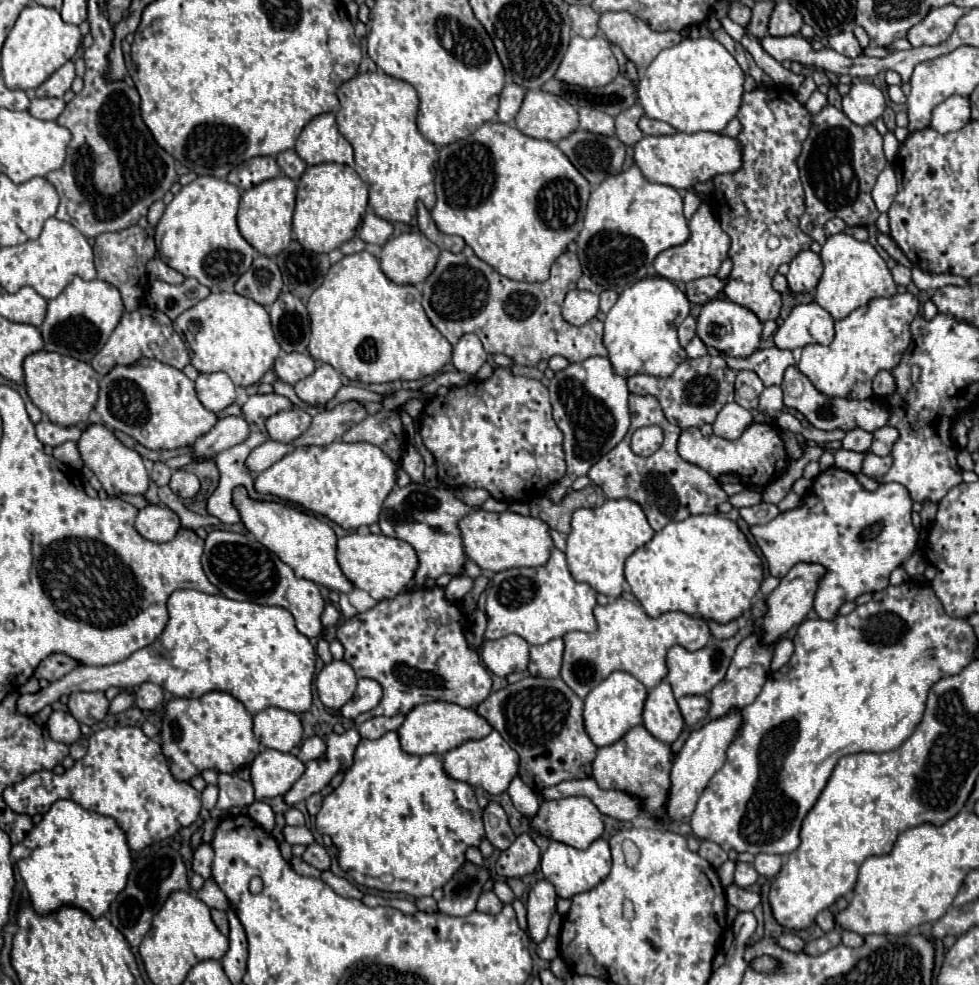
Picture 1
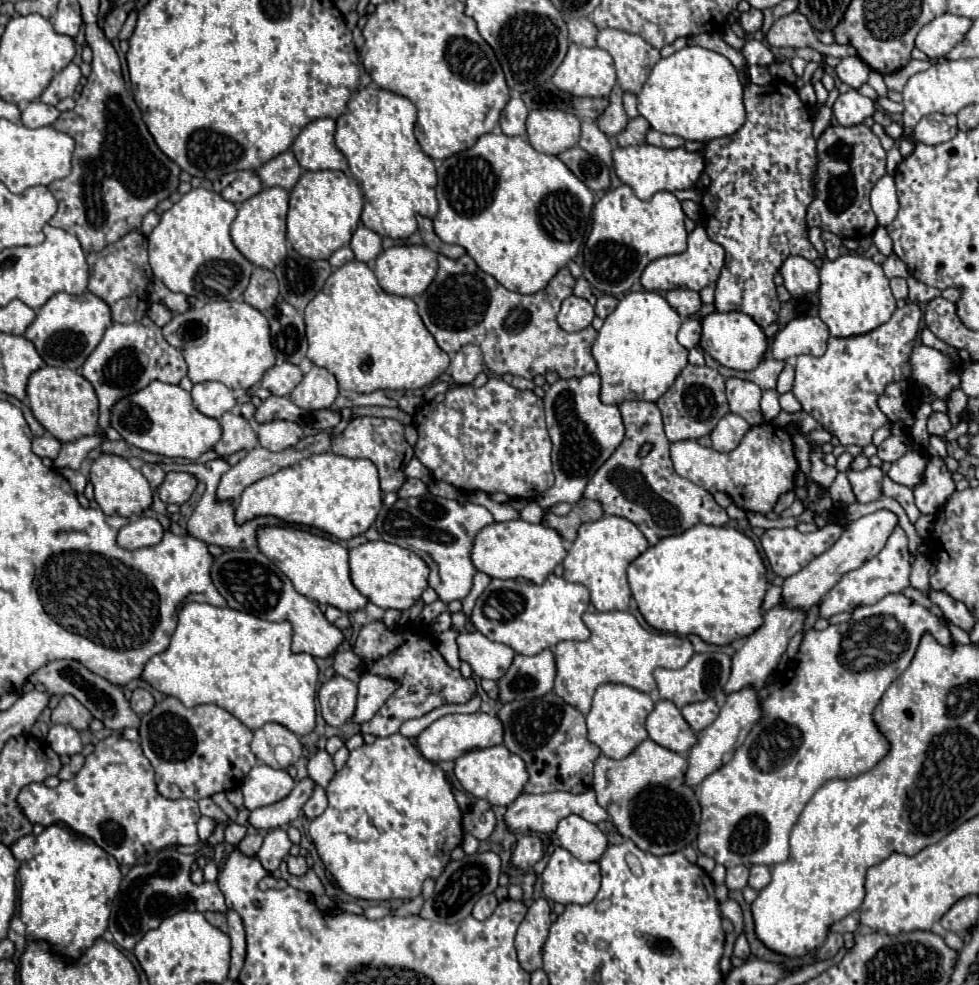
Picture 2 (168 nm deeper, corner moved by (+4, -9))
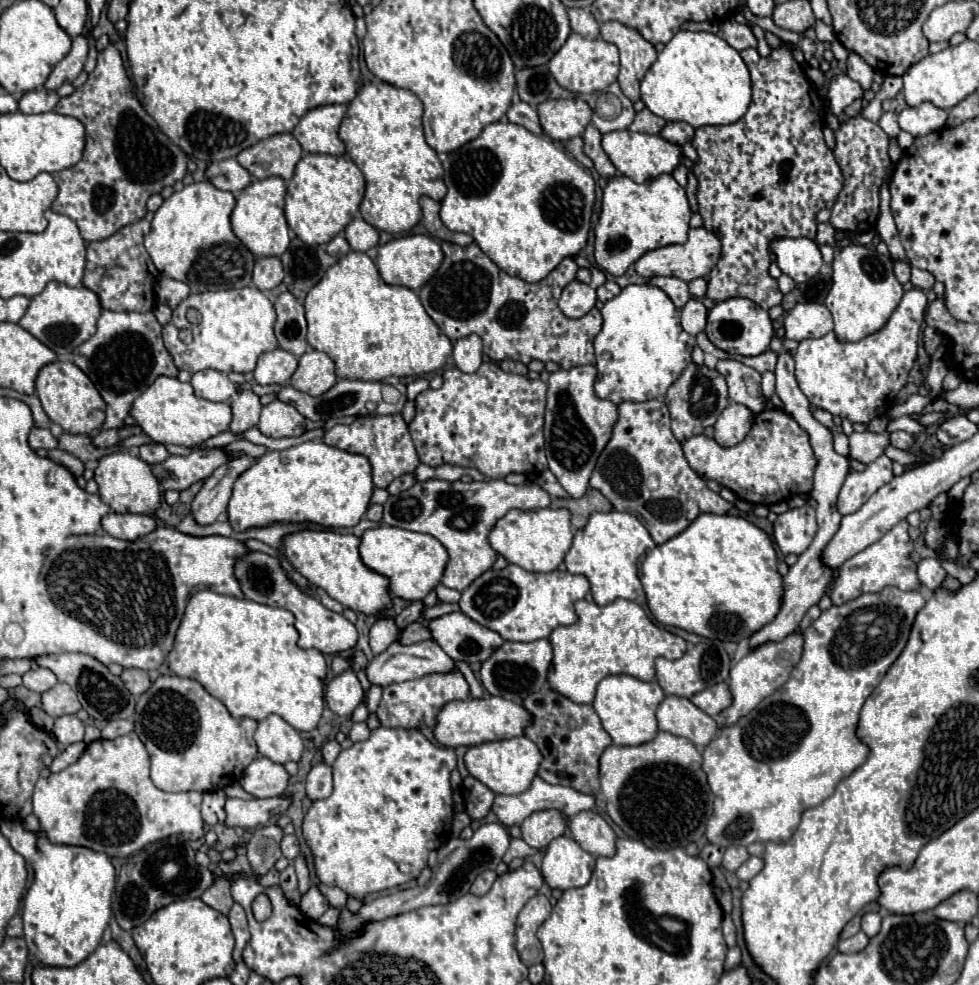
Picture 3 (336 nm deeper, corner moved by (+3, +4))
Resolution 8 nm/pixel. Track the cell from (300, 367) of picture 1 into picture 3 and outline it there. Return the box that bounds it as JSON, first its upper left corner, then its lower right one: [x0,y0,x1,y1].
[254,349,298,385]

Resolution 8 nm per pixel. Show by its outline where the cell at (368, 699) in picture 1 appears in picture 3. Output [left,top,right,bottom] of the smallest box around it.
[366,639,454,685]

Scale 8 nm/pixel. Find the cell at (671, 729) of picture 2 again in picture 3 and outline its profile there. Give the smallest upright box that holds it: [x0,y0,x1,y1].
[656,697,718,747]

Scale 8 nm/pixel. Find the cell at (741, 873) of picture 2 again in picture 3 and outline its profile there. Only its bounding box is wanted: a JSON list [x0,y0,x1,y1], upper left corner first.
[722,847,750,871]

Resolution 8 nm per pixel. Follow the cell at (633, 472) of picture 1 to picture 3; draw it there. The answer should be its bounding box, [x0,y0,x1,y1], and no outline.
[590,399,732,545]

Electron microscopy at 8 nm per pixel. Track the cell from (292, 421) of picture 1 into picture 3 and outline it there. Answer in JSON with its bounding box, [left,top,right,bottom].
[258,401,306,437]

